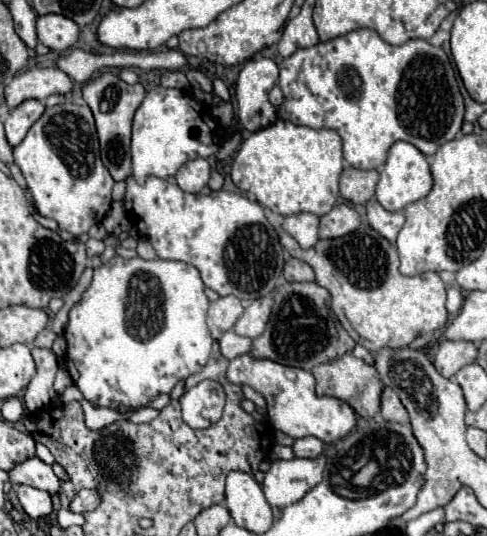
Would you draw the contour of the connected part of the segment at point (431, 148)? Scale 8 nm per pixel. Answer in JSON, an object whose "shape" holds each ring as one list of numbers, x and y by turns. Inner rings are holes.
{"shape":[[357,29,343,37,299,49,279,65,279,87,284,101,278,108,281,119,313,129,333,129,343,141,343,157,355,169,381,169,389,147,395,141,415,145,423,155,431,157,439,145,455,139,463,123,463,97,449,65,449,57,441,47,433,47,425,39,411,39,399,47,385,43,371,29]]}

